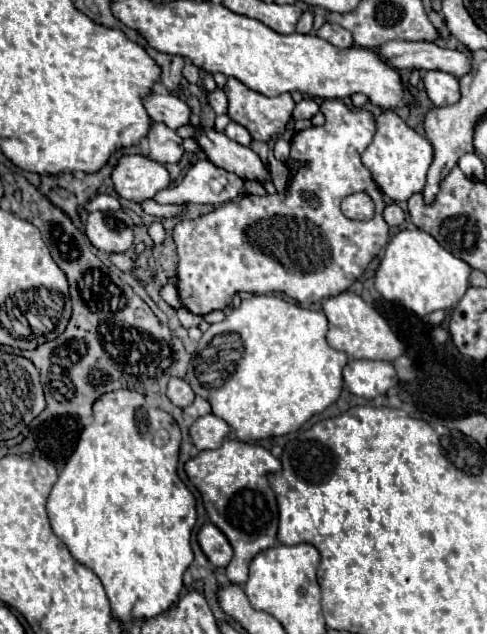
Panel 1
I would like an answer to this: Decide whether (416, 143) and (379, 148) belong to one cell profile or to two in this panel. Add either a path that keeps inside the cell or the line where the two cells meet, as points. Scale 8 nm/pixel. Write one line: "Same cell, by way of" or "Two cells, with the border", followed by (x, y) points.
Same cell, by way of (397, 148)

